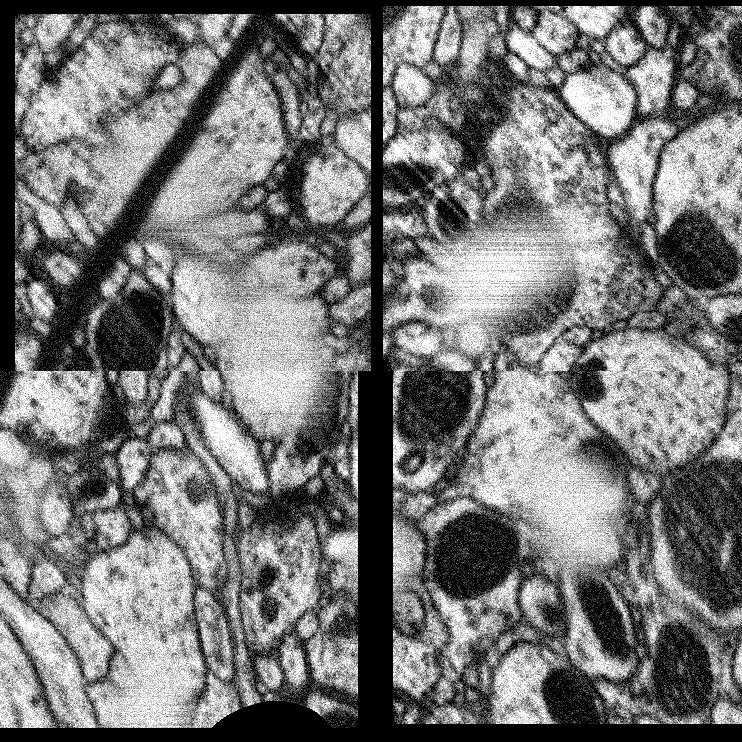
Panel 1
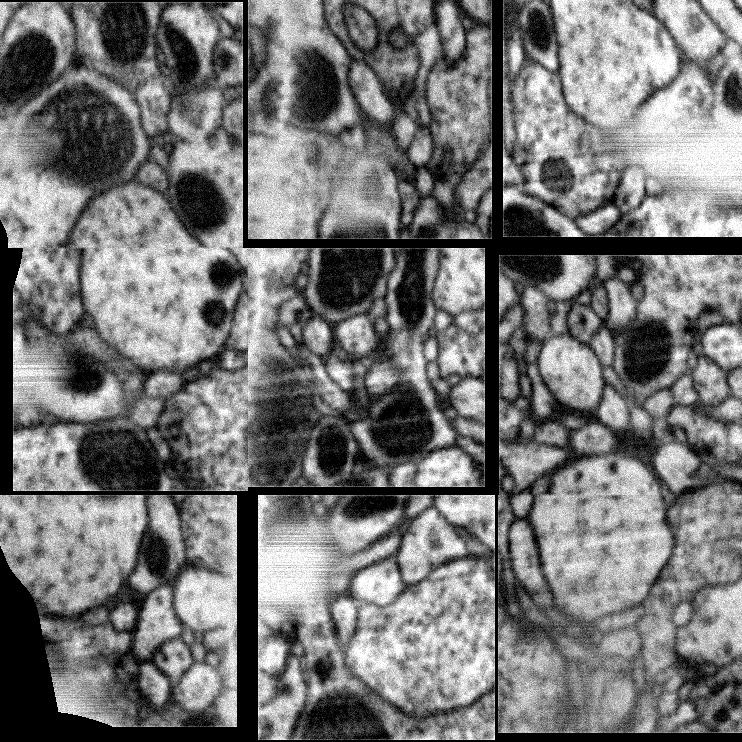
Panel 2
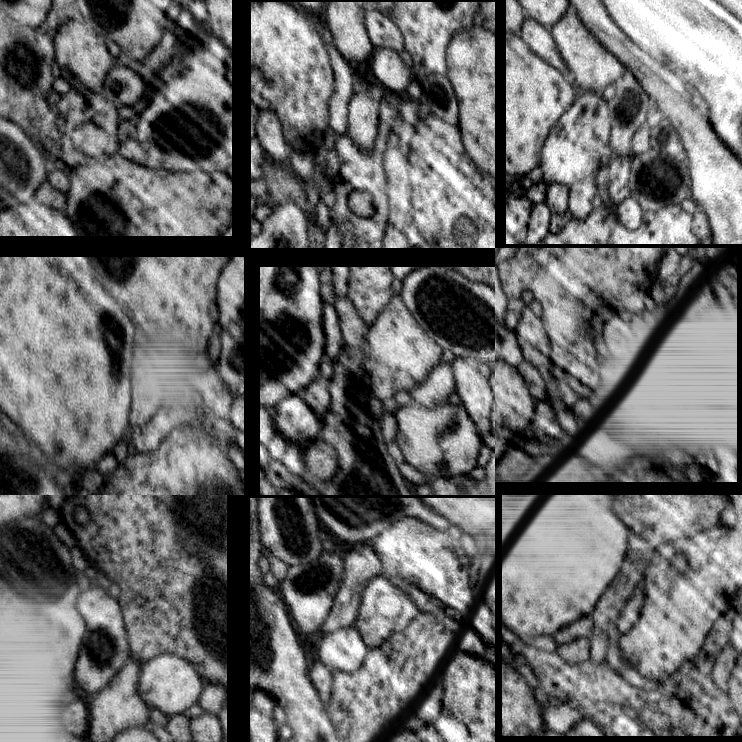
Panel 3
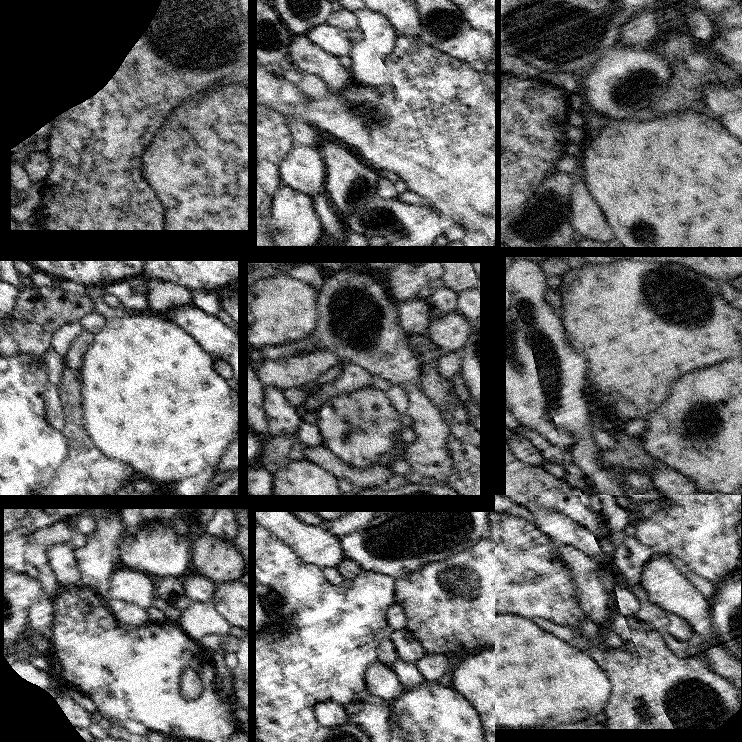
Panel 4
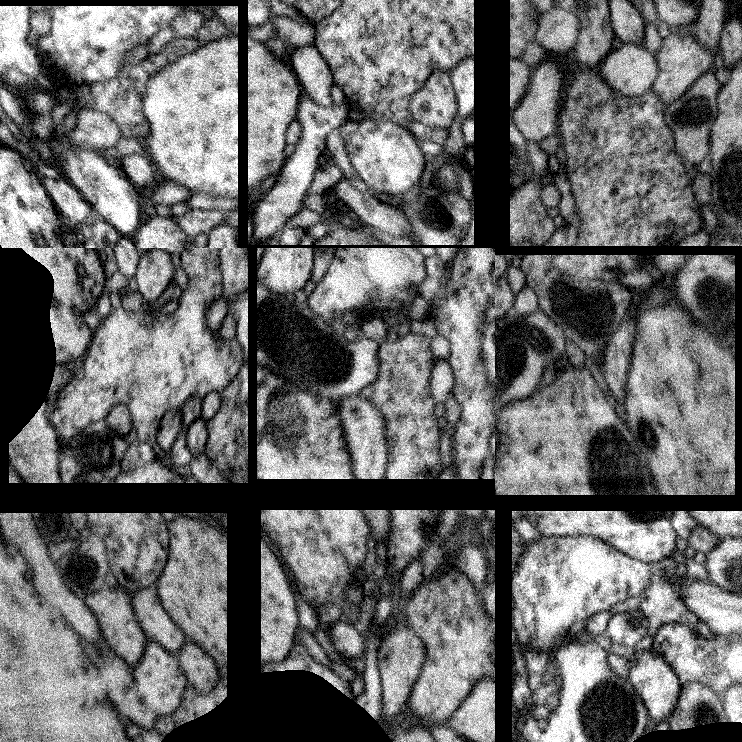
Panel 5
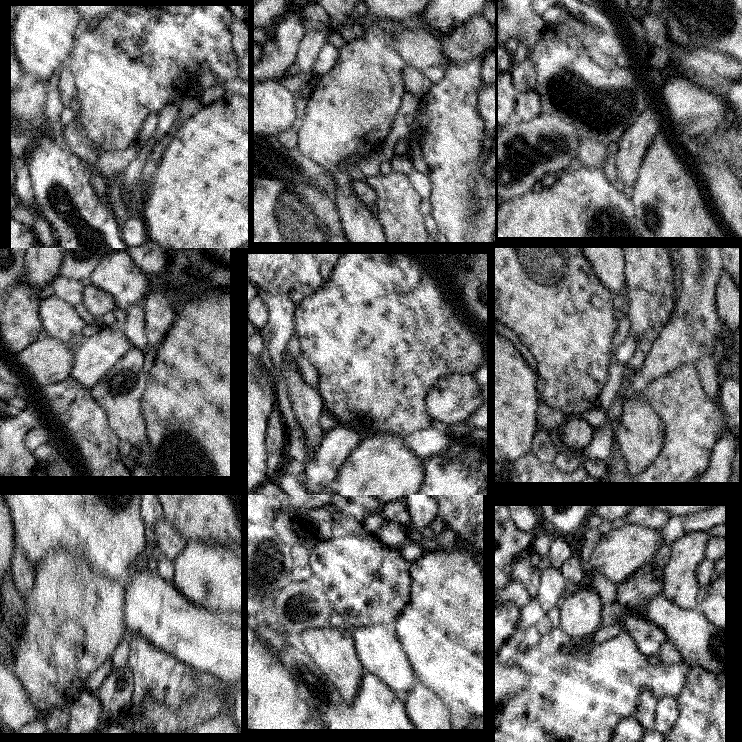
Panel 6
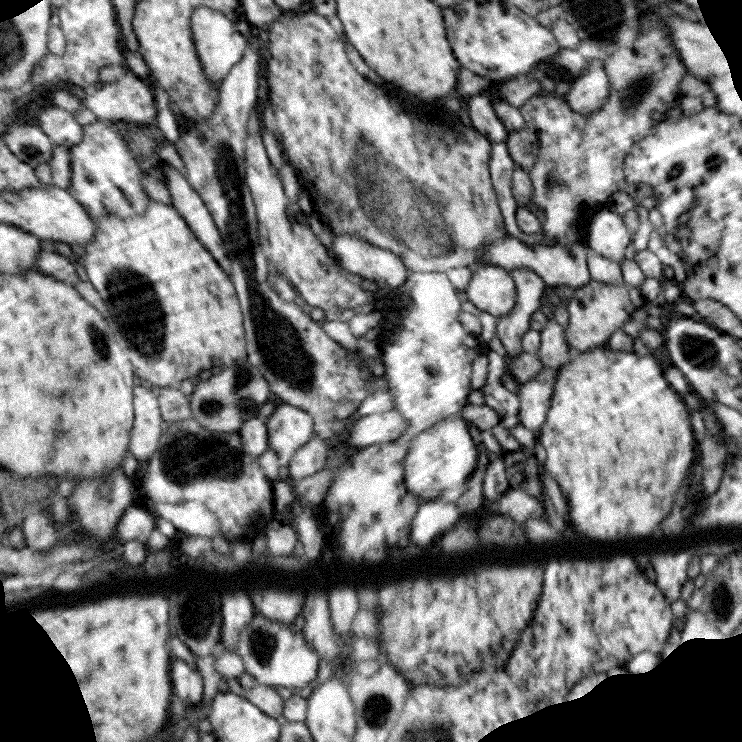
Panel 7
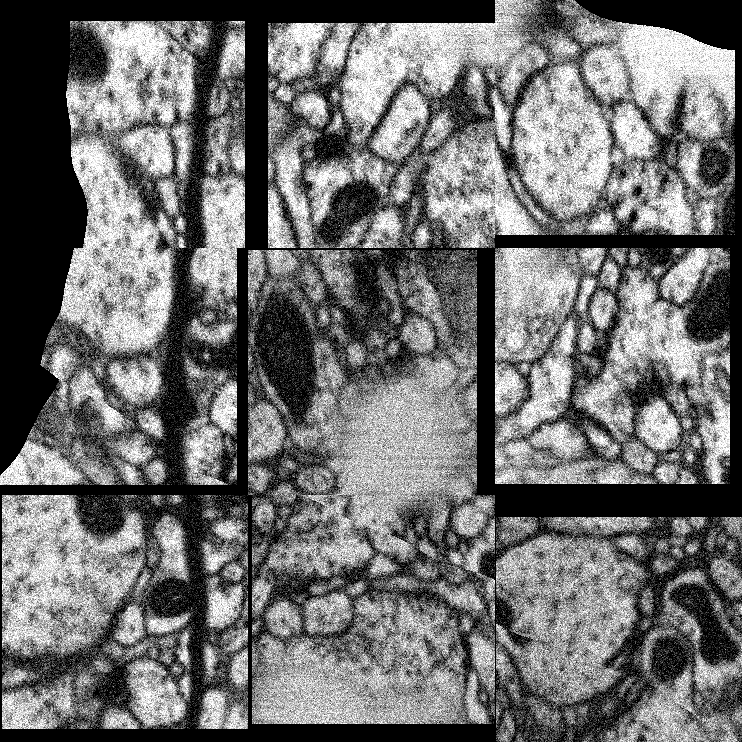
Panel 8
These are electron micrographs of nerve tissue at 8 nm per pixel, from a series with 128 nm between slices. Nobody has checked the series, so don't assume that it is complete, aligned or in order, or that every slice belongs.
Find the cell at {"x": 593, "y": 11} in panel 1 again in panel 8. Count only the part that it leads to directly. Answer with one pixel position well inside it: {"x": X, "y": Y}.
{"x": 156, "y": 705}

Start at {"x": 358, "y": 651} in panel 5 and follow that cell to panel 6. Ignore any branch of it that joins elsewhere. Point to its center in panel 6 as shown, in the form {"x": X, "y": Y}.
{"x": 577, "y": 435}

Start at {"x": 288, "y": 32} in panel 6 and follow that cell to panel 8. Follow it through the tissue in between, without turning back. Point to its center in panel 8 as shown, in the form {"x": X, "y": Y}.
{"x": 550, "y": 378}

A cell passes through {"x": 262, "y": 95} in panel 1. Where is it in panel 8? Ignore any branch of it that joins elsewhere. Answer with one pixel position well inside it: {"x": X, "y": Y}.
{"x": 556, "y": 614}

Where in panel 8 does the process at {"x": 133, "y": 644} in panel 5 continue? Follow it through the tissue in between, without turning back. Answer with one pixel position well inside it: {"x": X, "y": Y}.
{"x": 699, "y": 116}

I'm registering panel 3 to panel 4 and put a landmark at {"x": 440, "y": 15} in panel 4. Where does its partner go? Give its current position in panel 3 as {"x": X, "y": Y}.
{"x": 99, "y": 645}

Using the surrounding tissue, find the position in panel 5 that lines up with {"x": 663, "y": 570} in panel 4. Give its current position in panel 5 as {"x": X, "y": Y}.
{"x": 404, "y": 657}

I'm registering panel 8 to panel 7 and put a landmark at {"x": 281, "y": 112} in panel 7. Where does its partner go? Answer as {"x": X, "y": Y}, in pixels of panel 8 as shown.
{"x": 440, "y": 196}

